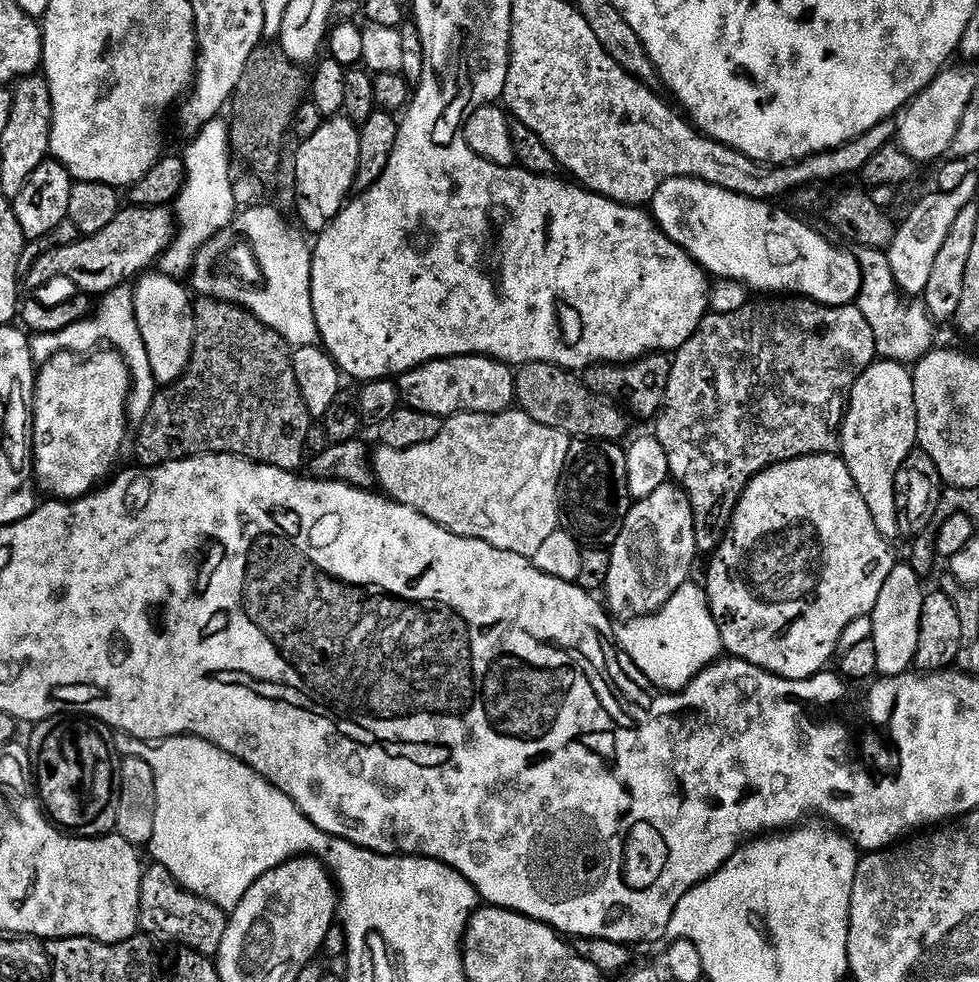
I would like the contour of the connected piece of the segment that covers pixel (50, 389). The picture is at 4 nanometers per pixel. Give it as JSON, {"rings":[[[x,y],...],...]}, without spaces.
{"rings":[[[93,351],[87,358],[81,359],[84,360],[81,364],[75,364],[71,355],[61,354],[39,365],[34,399],[30,404],[30,431],[36,479],[39,487],[49,492],[49,497],[66,501],[79,500],[99,489],[113,475],[117,467],[115,464],[124,452],[124,443],[127,440],[129,443],[128,402],[132,395],[132,372],[119,351],[111,351]]]}

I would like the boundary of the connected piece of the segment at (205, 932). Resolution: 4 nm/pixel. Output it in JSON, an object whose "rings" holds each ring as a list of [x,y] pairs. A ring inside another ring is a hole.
{"rings":[[[158,863],[144,868],[140,887],[140,927],[143,935],[157,941],[169,940],[180,948],[191,948],[201,956],[215,957],[222,946],[222,934],[226,934],[228,916],[225,909],[214,906],[214,902],[204,900],[188,892]]]}

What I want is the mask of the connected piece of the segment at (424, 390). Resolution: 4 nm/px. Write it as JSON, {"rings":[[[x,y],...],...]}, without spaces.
{"rings":[[[446,356],[443,360],[428,360],[398,377],[400,399],[409,408],[441,418],[457,416],[459,412],[498,414],[516,404],[516,377],[509,365],[491,356]]]}

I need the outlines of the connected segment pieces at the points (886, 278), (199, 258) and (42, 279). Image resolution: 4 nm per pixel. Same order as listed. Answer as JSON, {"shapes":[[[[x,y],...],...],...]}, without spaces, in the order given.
{"shapes":[[[[857,247],[854,255],[863,270],[862,290],[859,292],[856,307],[874,333],[877,357],[898,361],[905,366],[914,366],[937,345],[935,320],[923,303],[916,300],[907,302],[899,294],[890,260],[883,249]]],[[[254,204],[246,209],[243,209],[236,217],[235,222],[238,224],[238,228],[244,228],[244,235],[246,241],[252,248],[255,256],[255,260],[260,268],[260,275],[262,279],[261,288],[243,288],[241,283],[235,282],[236,284],[230,284],[229,280],[223,276],[220,271],[221,265],[216,260],[220,260],[220,252],[222,248],[226,246],[226,236],[234,238],[237,235],[234,233],[233,226],[224,228],[211,239],[199,251],[199,254],[195,258],[193,269],[190,273],[192,284],[190,283],[191,289],[199,297],[203,299],[212,299],[222,301],[225,304],[237,304],[242,308],[247,309],[248,312],[252,312],[259,321],[262,321],[264,325],[270,326],[281,338],[283,338],[293,348],[306,348],[315,347],[320,341],[320,331],[318,330],[318,324],[316,315],[313,310],[313,298],[312,298],[312,249],[313,247],[294,231],[288,228],[288,224],[284,215],[275,205],[272,206],[260,206],[261,204]]],[[[121,207],[110,226],[103,227],[98,234],[85,236],[74,241],[72,245],[64,245],[42,254],[26,273],[26,280],[28,279],[32,288],[40,288],[51,280],[69,280],[80,287],[77,289],[81,293],[97,296],[96,298],[103,297],[115,288],[125,287],[141,274],[147,273],[151,269],[148,267],[151,264],[153,267],[172,244],[177,227],[173,213],[167,207]]]]}

